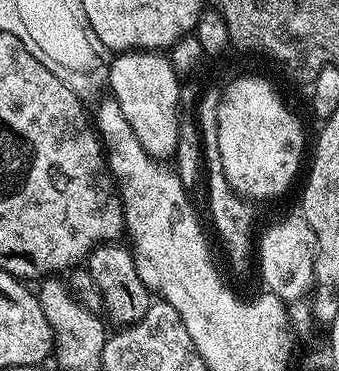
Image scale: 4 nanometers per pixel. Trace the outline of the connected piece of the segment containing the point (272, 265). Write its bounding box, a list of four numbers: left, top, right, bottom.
[259,215,317,303]

